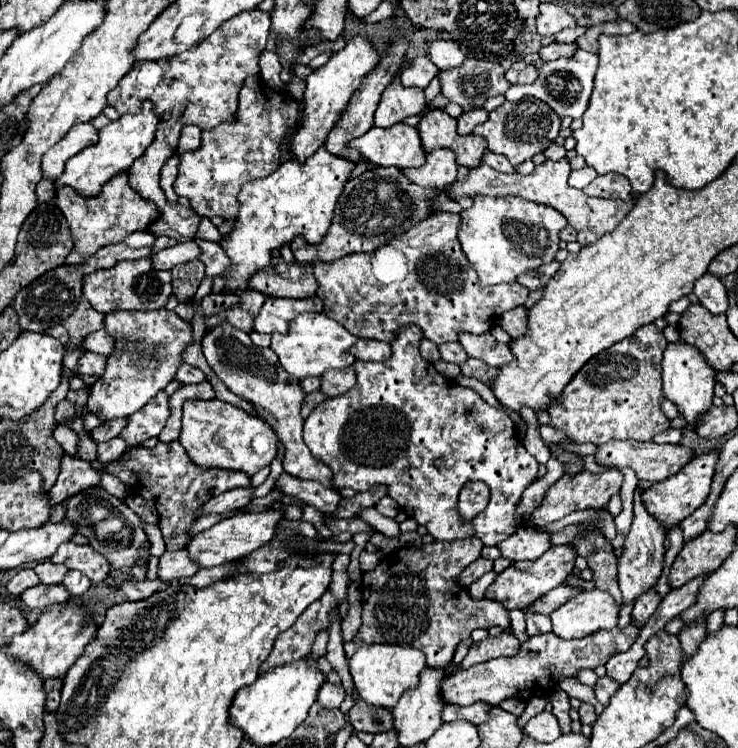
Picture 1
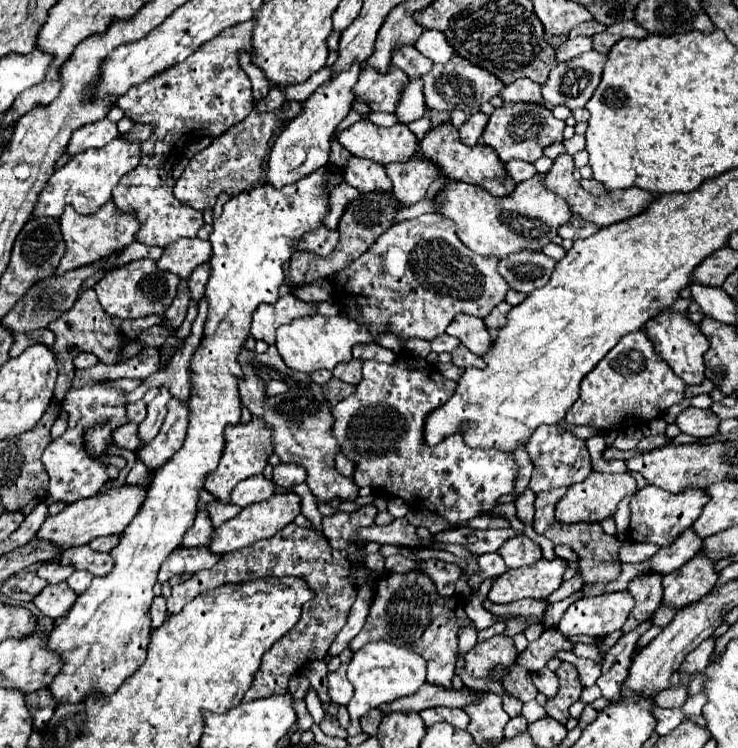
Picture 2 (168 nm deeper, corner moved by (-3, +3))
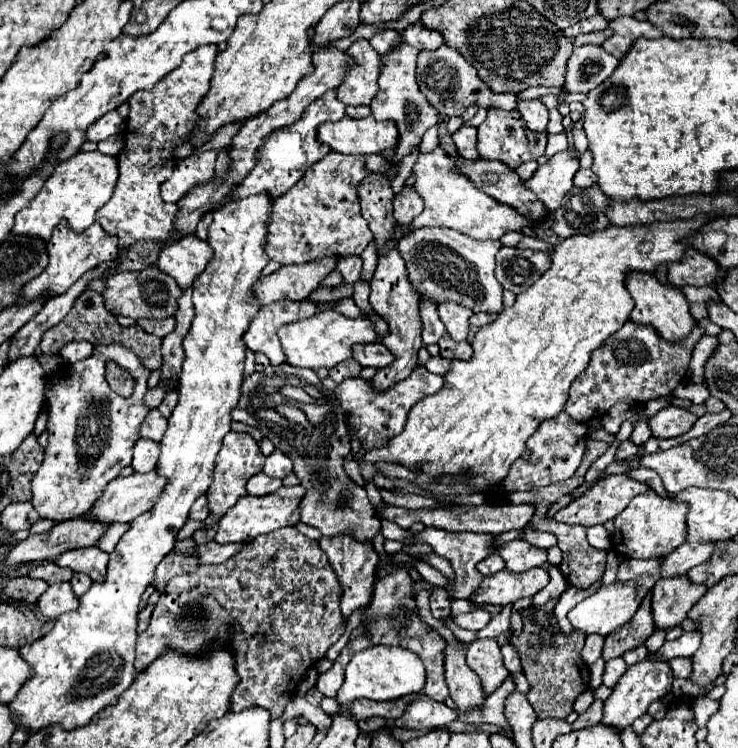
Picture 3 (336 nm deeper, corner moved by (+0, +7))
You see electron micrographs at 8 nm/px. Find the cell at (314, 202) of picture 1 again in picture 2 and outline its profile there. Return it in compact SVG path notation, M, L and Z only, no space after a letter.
M322 167L308 177L290 183L282 189L276 189L268 183L254 187L250 191L242 191L234 195L226 205L224 213L214 221L214 231L210 235L210 243L214 247L214 255L210 259L212 273L206 285L206 299L210 303L208 319L204 325L204 341L200 343L198 351L192 359L192 383L194 393L190 397L190 425L184 439L184 445L178 453L174 453L168 463L154 473L154 479L148 487L148 495L140 513L134 521L124 529L120 543L110 551L114 559L114 569L106 577L92 579L90 589L82 593L70 613L52 629L48 645L56 649L64 661L62 671L52 681L50 691L56 697L56 703L62 701L78 701L92 691L100 691L102 695L114 693L124 679L128 679L146 659L146 649L150 641L150 603L154 599L154 583L162 561L180 547L182 535L194 523L198 491L204 487L206 473L210 473L220 459L224 449L224 427L228 423L238 423L240 419L240 397L238 397L238 377L242 377L242 369L236 363L236 357L250 333L252 313L260 303L274 303L278 301L278 289L284 283L284 263L296 251L296 245L302 237L318 227L324 225L324 217L330 213L330 193L328 189L328 169Z

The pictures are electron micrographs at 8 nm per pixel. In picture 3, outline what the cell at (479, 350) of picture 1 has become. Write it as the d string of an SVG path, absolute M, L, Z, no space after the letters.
M445 301L439 305L439 317L445 323L447 333L455 339L455 341L465 341L467 333L469 333L469 317L473 315L471 309L453 303L453 301Z

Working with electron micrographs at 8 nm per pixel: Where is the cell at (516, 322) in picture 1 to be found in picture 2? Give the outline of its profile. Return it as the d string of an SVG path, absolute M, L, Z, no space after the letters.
M502 301L500 305L496 305L494 309L492 309L492 313L490 313L490 317L488 319L484 319L484 323L486 323L486 327L494 333L494 331L498 331L498 329L502 329L504 325L506 325L506 315L508 315L508 311L512 309L512 305L510 303L506 303L506 301Z

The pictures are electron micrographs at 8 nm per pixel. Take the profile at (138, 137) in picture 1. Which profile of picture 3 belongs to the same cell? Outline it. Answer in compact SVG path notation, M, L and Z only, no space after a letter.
M99 151L77 153L75 157L71 157L71 161L67 161L67 165L59 165L59 169L53 169L41 191L31 199L29 207L17 213L11 233L49 241L53 229L61 223L61 219L65 219L69 229L75 229L75 233L83 233L89 225L95 223L97 209L103 207L107 199L111 199L115 181L117 181L115 157L103 155Z

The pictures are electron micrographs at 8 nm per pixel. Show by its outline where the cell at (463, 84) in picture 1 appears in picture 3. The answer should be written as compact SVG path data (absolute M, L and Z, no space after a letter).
M441 45L435 51L421 51L417 59L417 83L425 93L427 101L447 117L461 117L463 111L471 105L475 107L497 107L505 111L517 111L517 96L511 92L493 93L477 75L475 67L465 61L461 53L455 49Z

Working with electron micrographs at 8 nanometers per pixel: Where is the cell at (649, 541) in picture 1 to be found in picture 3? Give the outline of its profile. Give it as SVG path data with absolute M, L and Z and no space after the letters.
M649 595L643 599L643 605L635 613L635 617L623 625L623 629L617 629L615 633L609 633L605 637L603 645L603 659L611 661L615 657L625 655L627 651L643 645L647 637L655 631L655 625L651 621L651 601Z

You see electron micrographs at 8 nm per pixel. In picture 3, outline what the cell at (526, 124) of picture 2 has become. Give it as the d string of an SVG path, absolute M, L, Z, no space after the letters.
M489 109L487 119L477 127L477 149L483 159L497 159L505 163L511 169L517 169L521 163L539 159L545 155L545 145L547 145L547 135L541 133L531 133L525 129L523 119L519 111L503 111L503 109Z

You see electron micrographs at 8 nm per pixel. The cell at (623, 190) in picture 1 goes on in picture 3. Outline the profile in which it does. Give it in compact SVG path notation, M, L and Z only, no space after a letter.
M579 169L575 173L575 185L577 187L593 187L593 185L597 185L597 177L593 175L591 169Z

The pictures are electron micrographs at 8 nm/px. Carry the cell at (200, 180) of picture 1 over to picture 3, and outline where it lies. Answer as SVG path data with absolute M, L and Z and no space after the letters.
M205 151L199 155L187 157L183 163L177 163L173 169L173 175L161 185L163 201L177 203L197 183L209 181L215 175L217 153L219 151Z

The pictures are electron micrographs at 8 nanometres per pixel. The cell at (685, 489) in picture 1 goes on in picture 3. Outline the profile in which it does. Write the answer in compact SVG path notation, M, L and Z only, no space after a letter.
M655 491L643 493L627 505L619 517L615 517L615 533L613 533L613 549L625 557L633 559L655 559L665 557L673 549L677 549L685 541L687 525L683 525L683 517L687 509L683 505L675 505L669 497L659 497Z

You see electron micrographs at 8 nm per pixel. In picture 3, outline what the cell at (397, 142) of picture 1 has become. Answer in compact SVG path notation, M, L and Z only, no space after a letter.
M345 115L335 123L321 123L317 139L327 143L337 153L369 155L383 149L395 149L395 137L399 131L393 121L375 121L373 117L351 119Z

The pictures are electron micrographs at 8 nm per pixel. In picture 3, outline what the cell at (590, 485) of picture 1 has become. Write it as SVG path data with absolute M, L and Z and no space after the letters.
M611 475L593 485L583 497L573 499L553 519L561 523L579 523L593 527L617 517L631 501L631 497L647 493L649 485L631 479L629 475Z

